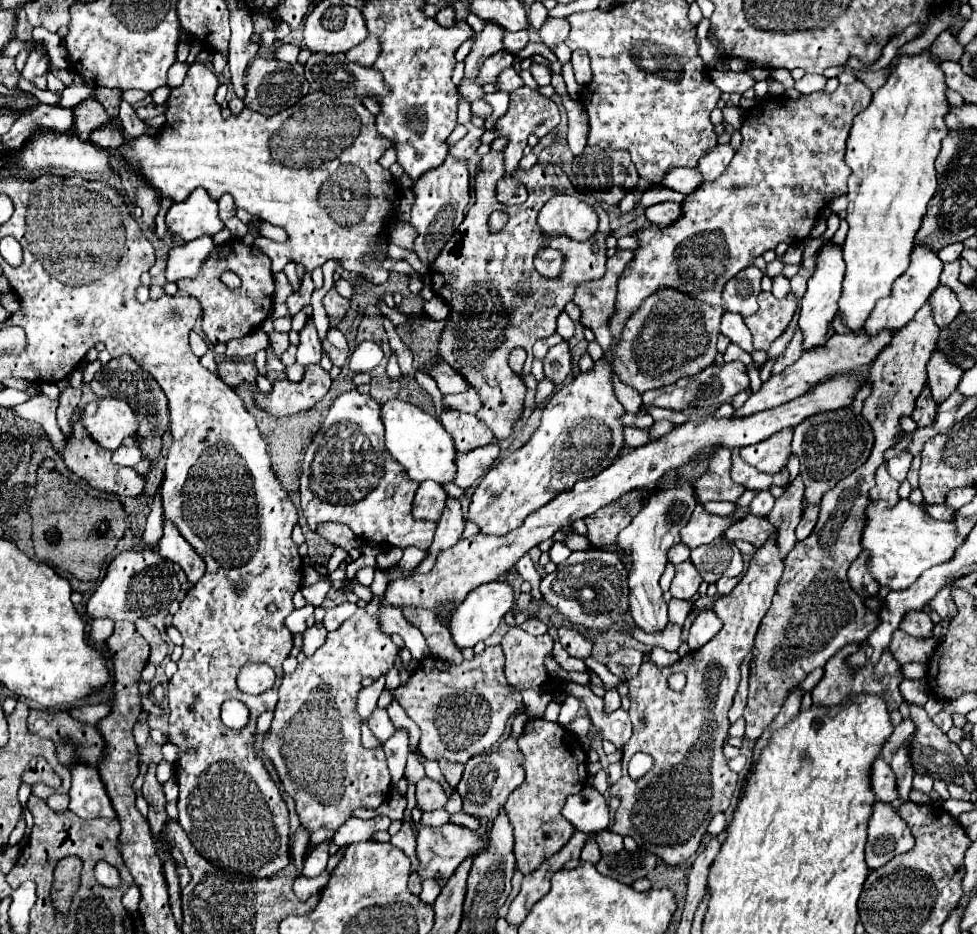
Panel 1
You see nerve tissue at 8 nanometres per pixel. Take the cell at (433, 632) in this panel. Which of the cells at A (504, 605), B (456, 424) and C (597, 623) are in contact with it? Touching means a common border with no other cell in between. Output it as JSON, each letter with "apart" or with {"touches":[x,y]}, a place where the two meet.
{"A":{"touches":[451,637]},"B":"apart","C":"apart"}

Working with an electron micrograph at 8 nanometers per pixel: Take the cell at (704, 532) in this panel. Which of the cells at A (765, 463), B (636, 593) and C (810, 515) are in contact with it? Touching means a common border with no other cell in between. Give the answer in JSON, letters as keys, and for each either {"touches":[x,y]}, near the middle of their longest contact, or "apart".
{"A":"apart","B":{"touches":[687,523]},"C":"apart"}

